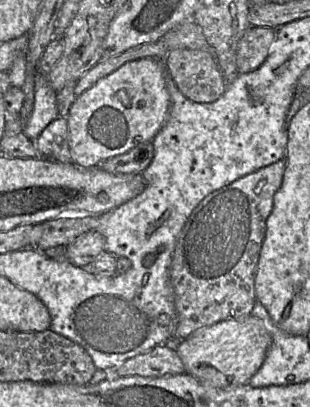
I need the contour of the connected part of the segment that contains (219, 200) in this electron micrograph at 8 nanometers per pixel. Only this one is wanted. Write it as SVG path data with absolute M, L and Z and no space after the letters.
M284 157L236 179L208 194L187 218L169 270L177 313L175 341L215 323L251 315L257 301L255 275L267 218L285 168Z

